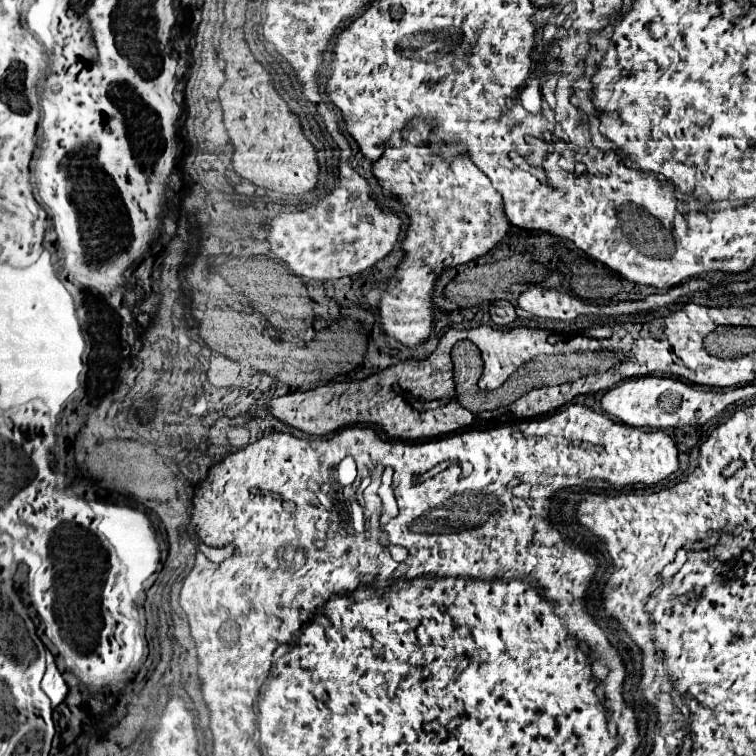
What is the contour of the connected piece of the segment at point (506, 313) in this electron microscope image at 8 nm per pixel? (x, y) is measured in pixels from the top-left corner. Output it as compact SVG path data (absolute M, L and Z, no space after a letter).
M505 299L493 301L491 307L489 307L489 313L491 313L493 323L497 323L497 325L509 325L509 323L513 323L517 319L515 307Z

